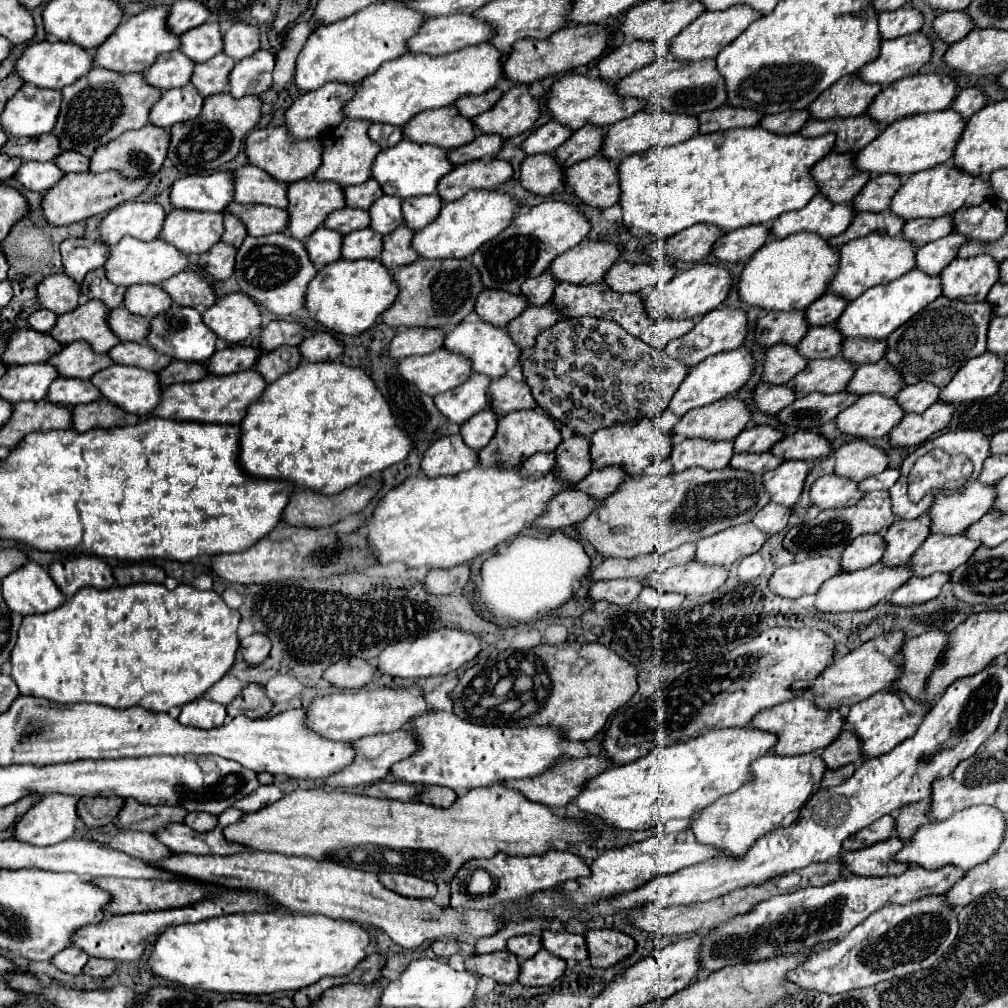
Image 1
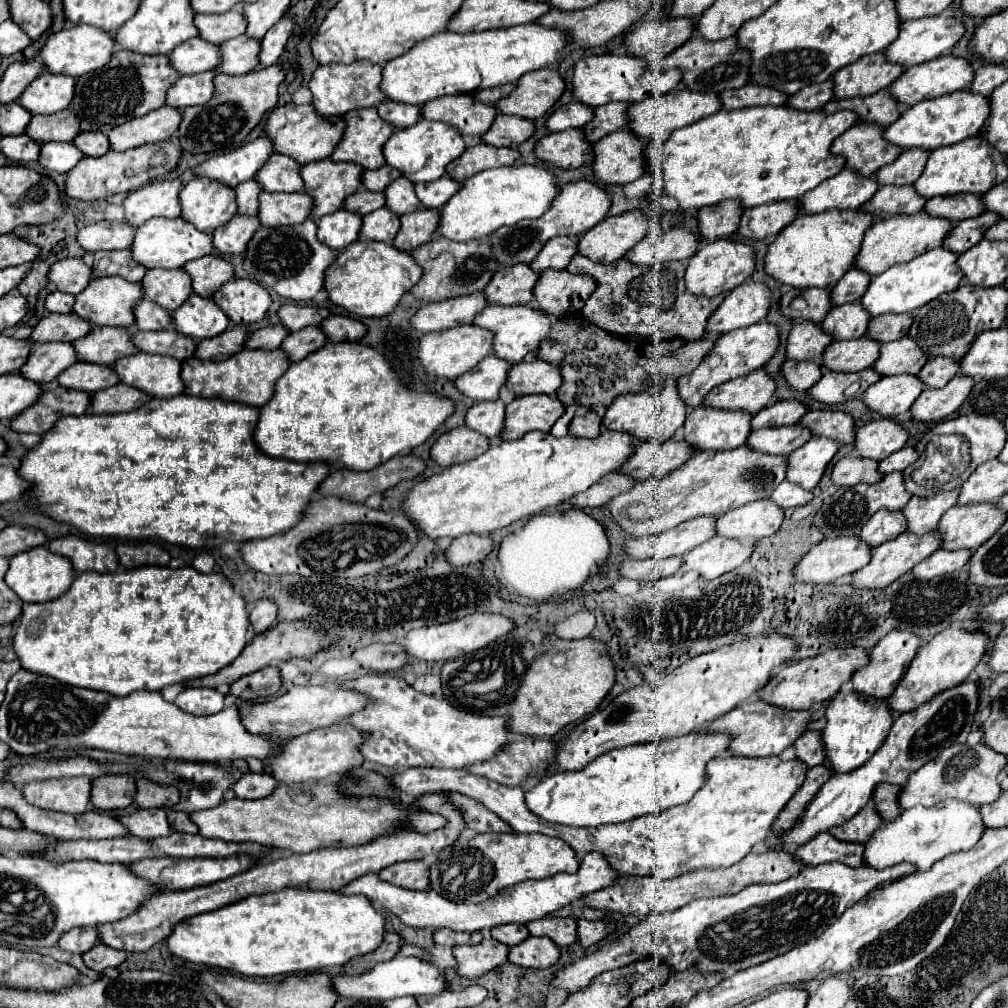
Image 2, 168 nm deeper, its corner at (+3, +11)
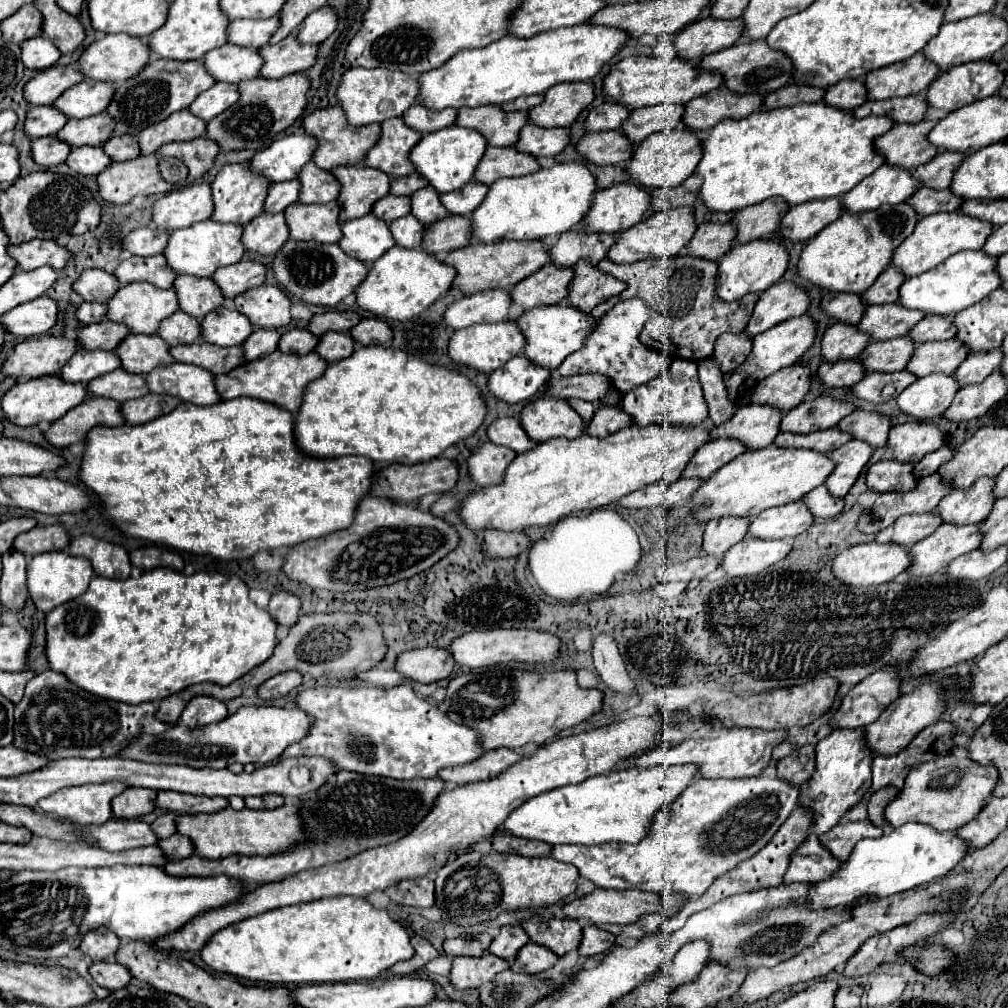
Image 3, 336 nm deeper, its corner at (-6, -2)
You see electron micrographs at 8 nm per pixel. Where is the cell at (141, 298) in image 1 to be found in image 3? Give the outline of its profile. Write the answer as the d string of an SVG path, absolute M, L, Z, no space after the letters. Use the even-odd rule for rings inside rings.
M178 275L172 287L176 291L180 311L194 319L202 319L208 311L214 311L224 301L218 285L212 279Z

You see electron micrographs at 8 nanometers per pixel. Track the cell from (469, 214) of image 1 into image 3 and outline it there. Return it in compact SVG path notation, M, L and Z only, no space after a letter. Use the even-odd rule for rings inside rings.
M556 163L550 169L540 169L530 175L522 177L510 177L510 179L498 179L496 183L490 185L488 195L484 201L474 209L470 221L472 221L472 239L480 243L494 243L494 241L532 241L532 239L542 239L550 235L560 235L564 231L574 229L590 209L592 197L594 197L596 185L592 173L580 165L580 163Z

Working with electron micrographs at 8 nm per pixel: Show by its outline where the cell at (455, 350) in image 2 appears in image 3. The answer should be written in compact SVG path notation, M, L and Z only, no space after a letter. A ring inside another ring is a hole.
M502 321L502 323L480 323L474 327L466 327L456 331L450 337L450 347L448 347L448 357L456 365L464 365L470 369L476 369L480 373L490 375L498 367L502 367L506 361L516 357L520 349L524 347L524 337L520 329L516 327L514 321Z

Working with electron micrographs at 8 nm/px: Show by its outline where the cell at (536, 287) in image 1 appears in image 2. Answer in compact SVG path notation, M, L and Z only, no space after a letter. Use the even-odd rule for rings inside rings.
M559 236L549 240L543 250L537 254L537 258L531 262L533 268L545 270L545 268L567 268L571 258L577 254L579 236Z

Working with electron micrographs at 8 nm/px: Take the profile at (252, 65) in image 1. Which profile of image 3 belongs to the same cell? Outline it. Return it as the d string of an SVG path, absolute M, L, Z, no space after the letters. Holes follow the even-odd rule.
M328 7L312 11L296 29L300 43L322 43L336 29L336 13Z

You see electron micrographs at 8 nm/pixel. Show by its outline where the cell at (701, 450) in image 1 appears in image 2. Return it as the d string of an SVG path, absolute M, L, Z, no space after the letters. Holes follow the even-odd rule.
M697 406L685 420L683 438L693 442L697 450L731 450L747 442L751 418L745 410Z

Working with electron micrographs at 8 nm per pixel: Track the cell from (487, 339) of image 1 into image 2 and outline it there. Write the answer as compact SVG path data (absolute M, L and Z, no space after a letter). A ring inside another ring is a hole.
M489 304L475 320L473 320L475 326L481 326L481 328L489 328L493 334L495 334L495 340L493 340L493 352L499 356L499 358L505 358L509 362L521 362L529 352L537 350L539 344L543 340L549 338L551 334L551 316L537 310L537 308L531 308L527 304L517 304L517 306L499 306L499 304Z

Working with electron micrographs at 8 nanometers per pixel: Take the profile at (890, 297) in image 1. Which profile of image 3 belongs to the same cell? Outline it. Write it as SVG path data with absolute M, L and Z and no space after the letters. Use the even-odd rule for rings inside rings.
M982 251L956 253L938 267L906 279L900 287L898 305L906 309L918 309L926 315L942 315L942 317L956 315L958 311L972 307L974 303L982 301L988 293L1000 287L1000 279L994 271L994 265L996 265L996 257L990 257Z

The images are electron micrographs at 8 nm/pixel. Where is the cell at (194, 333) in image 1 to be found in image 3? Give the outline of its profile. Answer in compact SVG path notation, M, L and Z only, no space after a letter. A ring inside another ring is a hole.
M224 305L210 311L200 321L200 327L202 327L200 339L206 343L212 343L212 345L220 345L220 347L242 345L246 341L246 337L252 333L248 317L238 313L232 307L224 307Z

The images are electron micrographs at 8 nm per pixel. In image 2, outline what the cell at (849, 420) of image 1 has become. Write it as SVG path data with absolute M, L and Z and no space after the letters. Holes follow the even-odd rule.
M915 374L883 376L877 384L869 386L869 390L863 394L863 402L871 412L885 418L895 418L913 406L923 388L925 384Z

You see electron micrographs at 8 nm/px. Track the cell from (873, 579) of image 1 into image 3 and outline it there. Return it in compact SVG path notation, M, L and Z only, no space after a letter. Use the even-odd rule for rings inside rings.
M942 525L932 535L928 535L926 539L918 541L908 549L912 563L906 571L912 577L930 577L934 573L940 573L952 559L978 549L978 539L978 525Z

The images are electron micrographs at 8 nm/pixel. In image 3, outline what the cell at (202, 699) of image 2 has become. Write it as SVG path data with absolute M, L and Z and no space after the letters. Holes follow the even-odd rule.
M200 695L200 697L194 697L184 713L180 715L180 723L184 727L206 727L210 723L220 723L222 719L228 717L228 709L222 701L214 699L214 697L206 697L206 695Z

